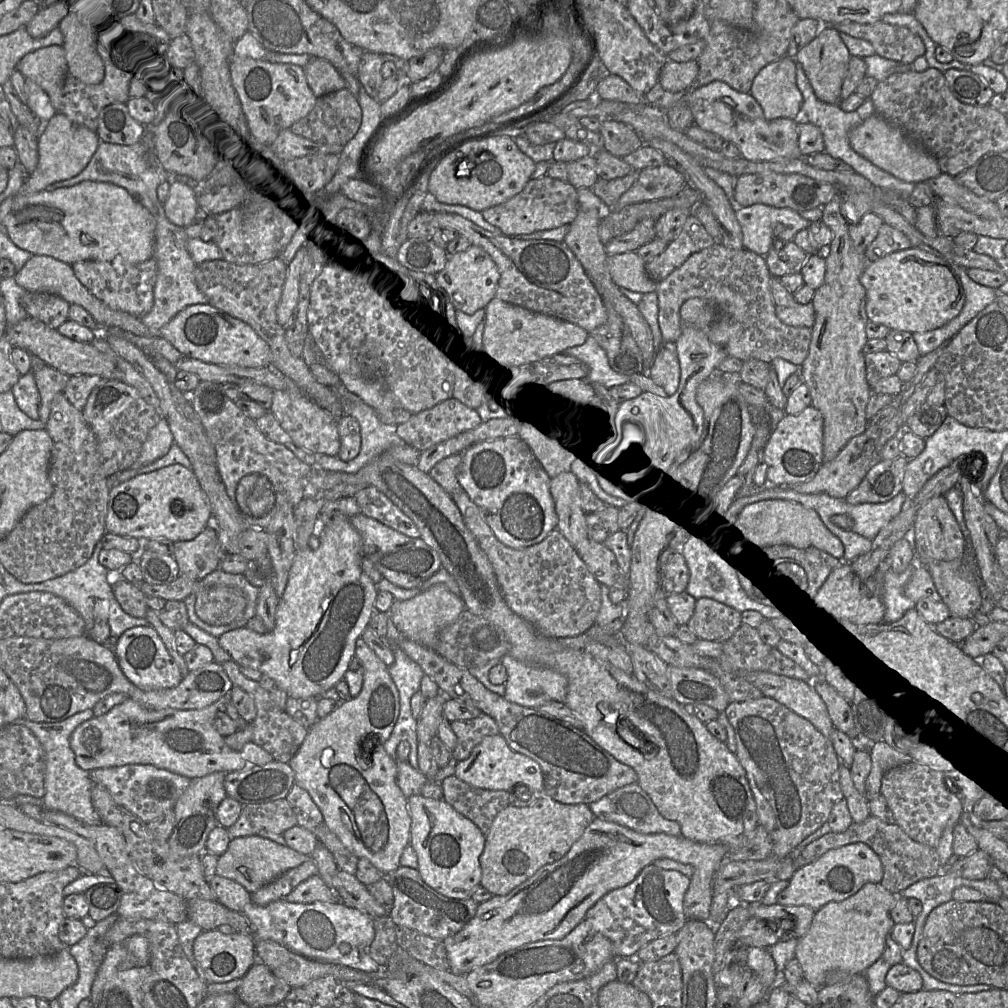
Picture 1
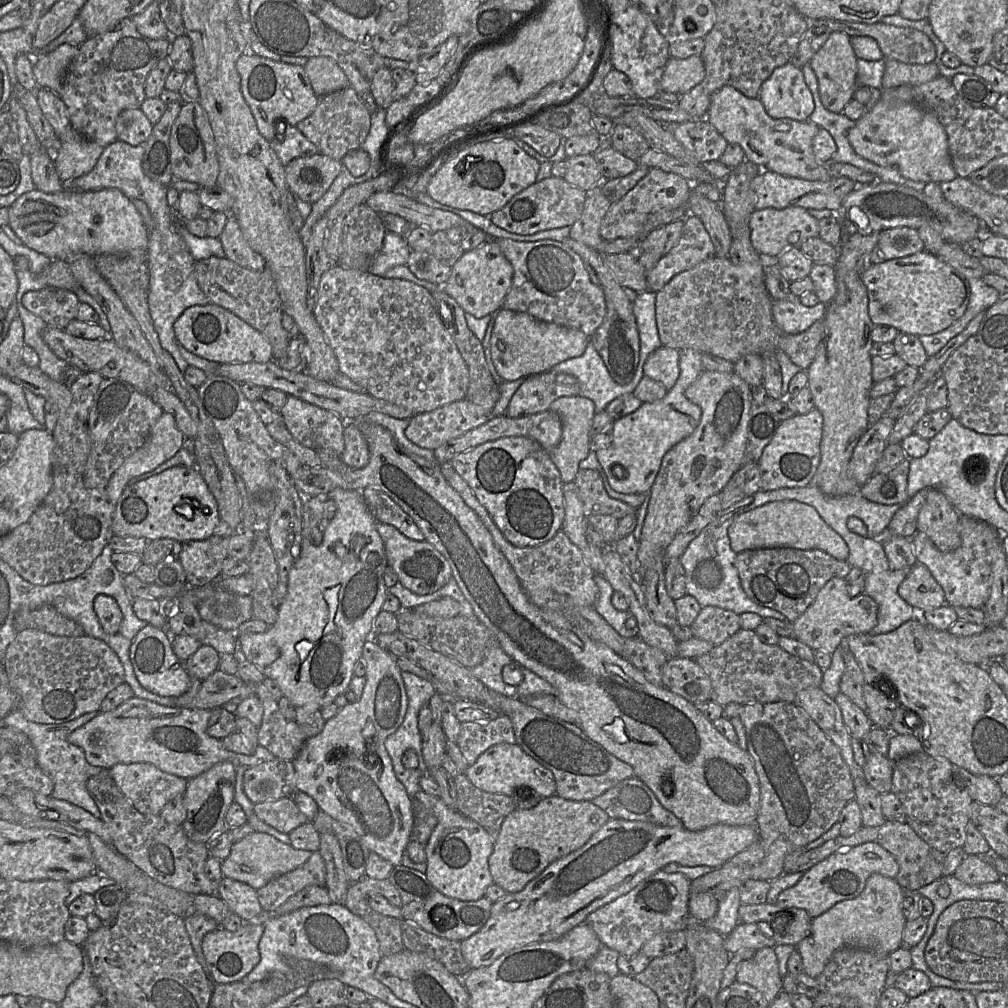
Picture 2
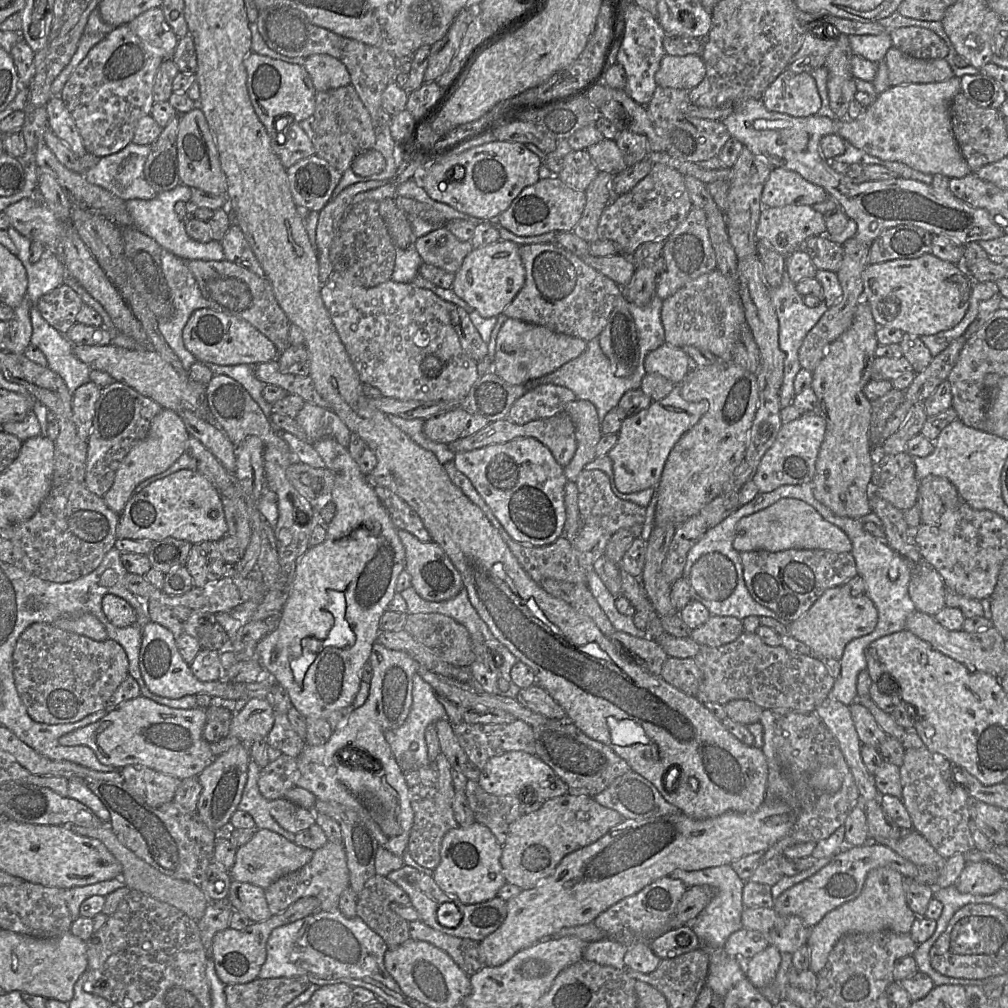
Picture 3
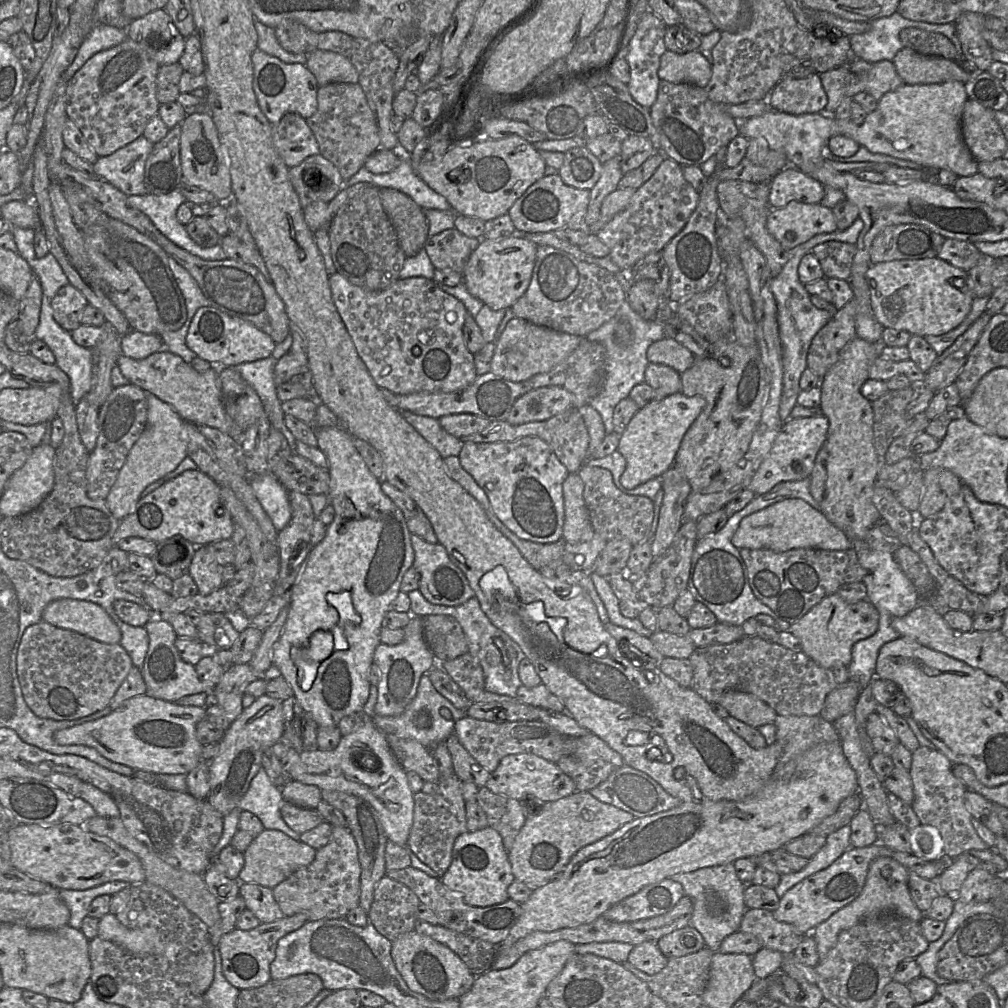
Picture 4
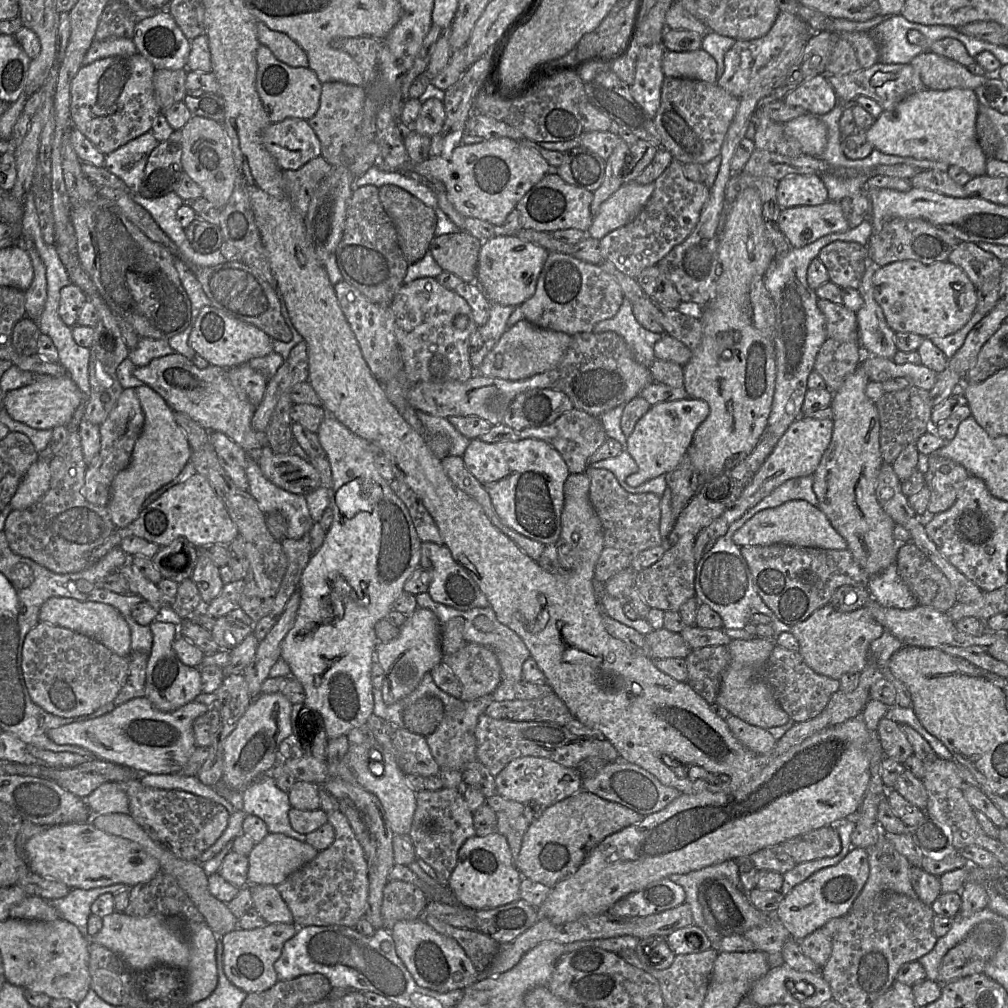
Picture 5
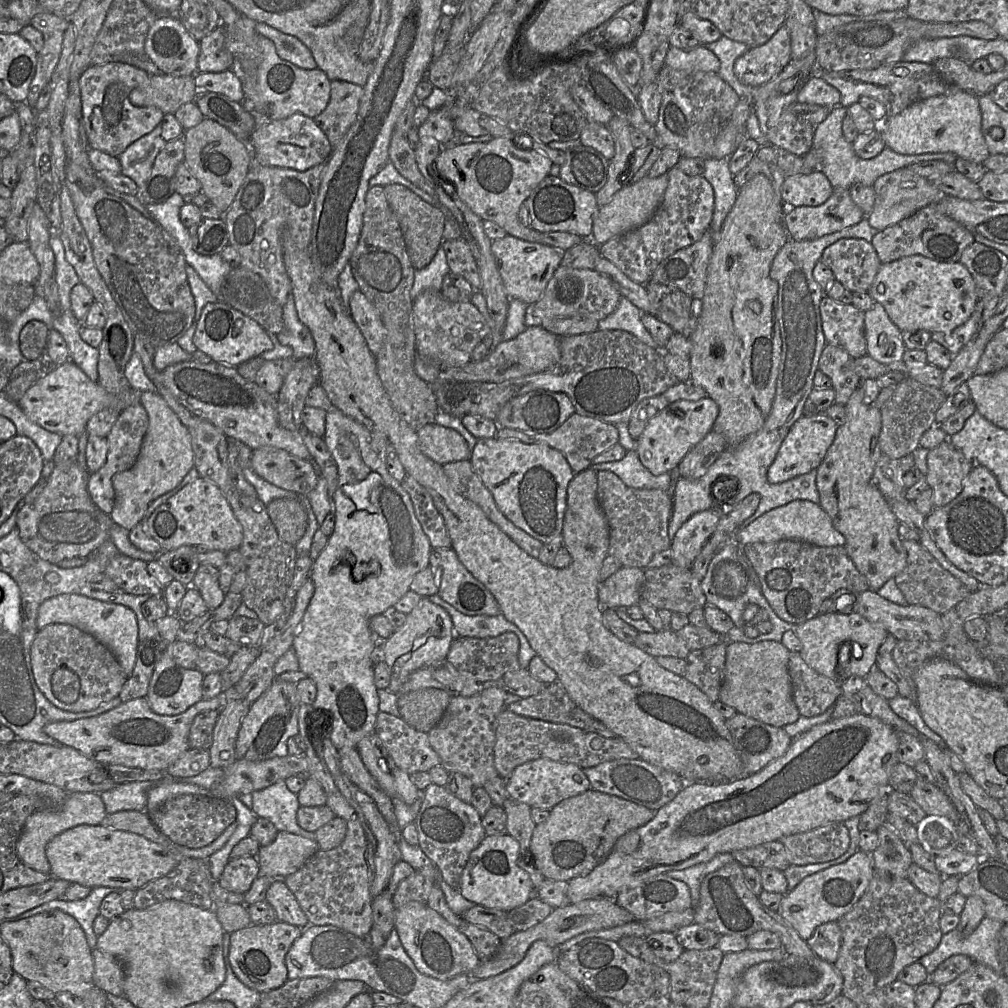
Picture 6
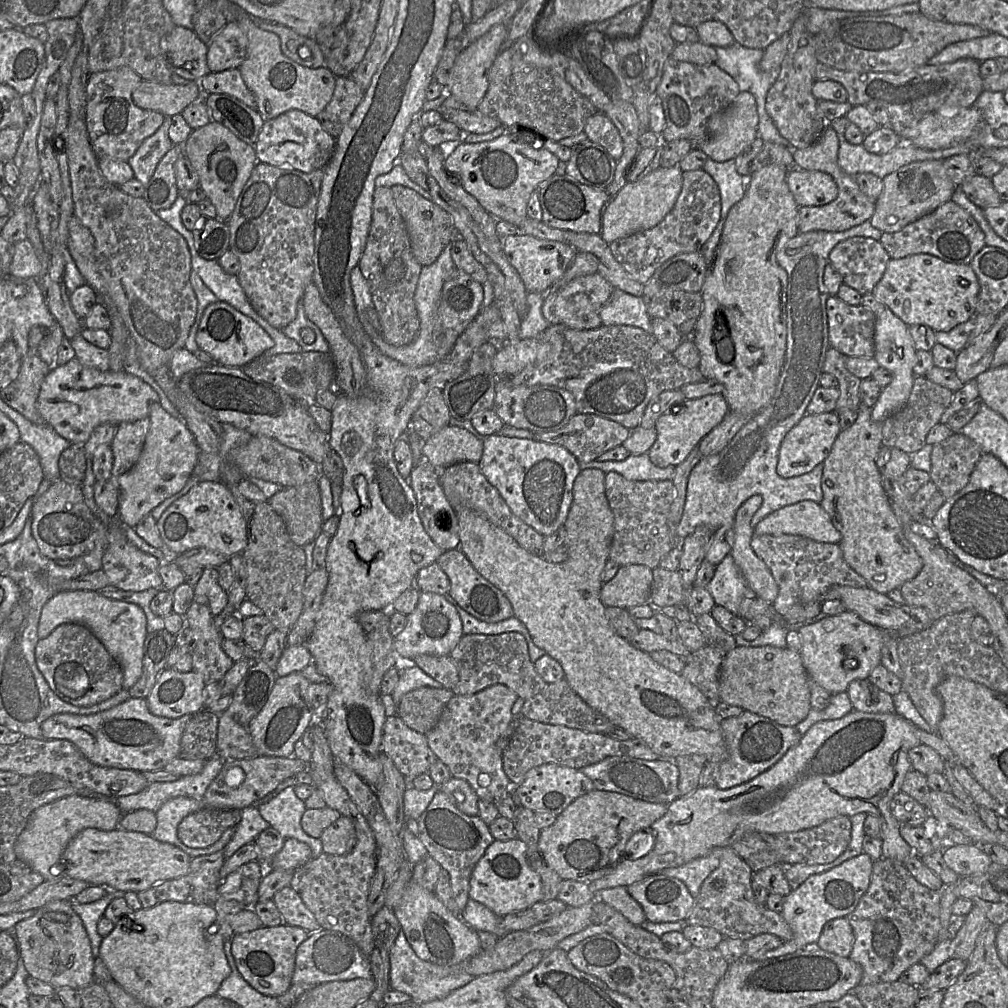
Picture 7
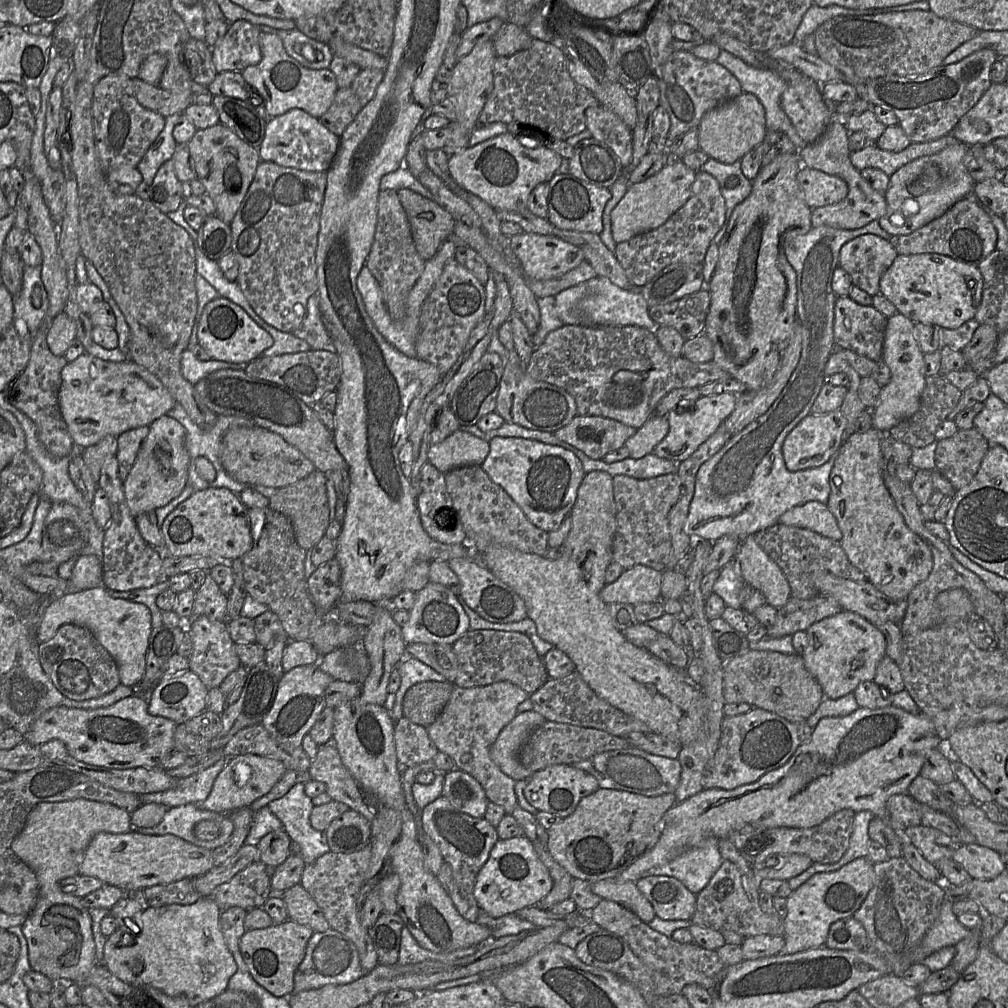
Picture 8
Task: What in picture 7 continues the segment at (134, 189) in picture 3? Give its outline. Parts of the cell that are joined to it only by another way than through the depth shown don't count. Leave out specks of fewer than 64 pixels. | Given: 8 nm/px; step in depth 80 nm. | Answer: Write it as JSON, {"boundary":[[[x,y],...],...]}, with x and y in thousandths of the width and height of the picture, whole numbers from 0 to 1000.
{"boundary":[[[164,116],[160,126],[143,138],[126,160],[133,171],[133,177],[143,185],[149,180],[159,159],[173,144],[168,137],[169,124],[170,116]]]}

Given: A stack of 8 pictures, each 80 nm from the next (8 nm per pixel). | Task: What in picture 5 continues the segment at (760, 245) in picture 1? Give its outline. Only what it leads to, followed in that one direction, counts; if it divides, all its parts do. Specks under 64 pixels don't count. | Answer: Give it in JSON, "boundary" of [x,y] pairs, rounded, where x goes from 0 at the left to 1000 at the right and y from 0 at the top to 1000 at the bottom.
{"boundary":[[[822,198],[810,204],[776,207],[771,225],[786,246],[797,245],[820,232],[842,227],[833,201]]]}

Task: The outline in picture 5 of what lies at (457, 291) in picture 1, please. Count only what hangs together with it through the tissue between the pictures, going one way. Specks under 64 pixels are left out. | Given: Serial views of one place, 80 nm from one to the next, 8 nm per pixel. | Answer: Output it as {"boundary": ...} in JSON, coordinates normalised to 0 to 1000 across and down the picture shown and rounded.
{"boundary":[[[491,234],[478,239],[474,253],[472,279],[486,301],[516,304],[532,289],[533,278],[545,249],[513,234]]]}

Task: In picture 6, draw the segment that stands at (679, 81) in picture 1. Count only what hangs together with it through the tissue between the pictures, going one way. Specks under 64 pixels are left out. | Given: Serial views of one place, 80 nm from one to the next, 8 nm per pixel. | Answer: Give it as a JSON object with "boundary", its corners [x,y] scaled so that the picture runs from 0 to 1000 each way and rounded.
{"boundary":[[[697,44],[688,49],[674,49],[666,46],[660,57],[660,65],[670,69],[712,71],[714,61]]]}

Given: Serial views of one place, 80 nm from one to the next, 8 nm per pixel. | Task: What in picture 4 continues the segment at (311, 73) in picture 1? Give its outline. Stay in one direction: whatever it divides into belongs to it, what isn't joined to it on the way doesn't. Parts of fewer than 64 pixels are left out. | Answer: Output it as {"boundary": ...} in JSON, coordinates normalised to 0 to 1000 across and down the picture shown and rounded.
{"boundary":[[[329,51],[307,52],[303,65],[313,75],[316,86],[328,82],[353,83],[356,79],[355,71],[347,60]]]}

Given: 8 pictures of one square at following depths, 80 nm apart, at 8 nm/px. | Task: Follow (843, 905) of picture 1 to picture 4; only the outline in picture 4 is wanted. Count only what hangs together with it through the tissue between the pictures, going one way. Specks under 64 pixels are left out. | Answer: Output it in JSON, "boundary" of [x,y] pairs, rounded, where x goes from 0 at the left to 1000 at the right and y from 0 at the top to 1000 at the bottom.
{"boundary":[[[872,850],[866,853],[862,858],[859,874],[852,889],[829,904],[820,913],[811,918],[805,925],[813,952],[817,951],[829,937],[834,924],[842,922],[860,912],[885,905],[894,910],[912,915],[918,907],[910,901],[903,889],[901,865],[895,857],[885,851]]]}

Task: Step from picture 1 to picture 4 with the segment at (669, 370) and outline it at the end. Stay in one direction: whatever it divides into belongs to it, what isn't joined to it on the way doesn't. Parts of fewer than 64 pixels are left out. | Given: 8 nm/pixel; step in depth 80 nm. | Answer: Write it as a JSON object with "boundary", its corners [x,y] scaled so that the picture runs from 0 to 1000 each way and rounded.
{"boundary":[[[659,335],[648,340],[641,353],[645,361],[662,362],[675,371],[689,359],[689,353],[668,335]]]}

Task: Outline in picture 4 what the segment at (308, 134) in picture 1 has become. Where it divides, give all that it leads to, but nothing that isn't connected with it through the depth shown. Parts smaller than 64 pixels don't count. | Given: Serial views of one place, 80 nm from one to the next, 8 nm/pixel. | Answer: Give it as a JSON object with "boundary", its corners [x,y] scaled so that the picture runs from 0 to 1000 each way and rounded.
{"boundary":[[[328,82],[316,86],[314,101],[313,112],[304,118],[304,122],[315,141],[316,153],[327,160],[343,180],[361,166],[363,159],[378,147],[371,114],[355,82]]]}

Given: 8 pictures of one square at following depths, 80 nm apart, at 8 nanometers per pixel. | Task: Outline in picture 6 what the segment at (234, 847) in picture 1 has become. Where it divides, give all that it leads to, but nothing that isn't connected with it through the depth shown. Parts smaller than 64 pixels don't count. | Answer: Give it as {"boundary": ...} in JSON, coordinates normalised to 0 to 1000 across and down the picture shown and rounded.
{"boundary":[[[276,825],[269,837],[257,841],[254,848],[257,869],[282,872],[295,864],[315,843],[313,834],[286,825]]]}

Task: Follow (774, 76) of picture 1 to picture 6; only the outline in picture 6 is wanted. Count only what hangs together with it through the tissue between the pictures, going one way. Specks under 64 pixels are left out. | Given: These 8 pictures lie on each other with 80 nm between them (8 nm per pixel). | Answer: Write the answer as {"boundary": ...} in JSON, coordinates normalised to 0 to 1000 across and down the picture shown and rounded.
{"boundary":[[[813,71],[807,72],[791,90],[791,101],[825,107],[833,103],[833,91],[820,82]]]}

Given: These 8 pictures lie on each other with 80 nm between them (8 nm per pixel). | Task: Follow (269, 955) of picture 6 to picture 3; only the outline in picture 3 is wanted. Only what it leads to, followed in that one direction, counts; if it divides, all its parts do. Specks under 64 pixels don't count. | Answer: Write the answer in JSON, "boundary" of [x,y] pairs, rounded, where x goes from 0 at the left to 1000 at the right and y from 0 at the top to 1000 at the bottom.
{"boundary":[[[301,890],[290,896],[285,902],[259,915],[249,915],[241,922],[224,921],[211,931],[210,948],[214,965],[225,976],[245,975],[256,970],[258,961],[265,949],[265,934],[269,925],[278,919],[293,915],[317,904],[317,894],[313,890]]]}

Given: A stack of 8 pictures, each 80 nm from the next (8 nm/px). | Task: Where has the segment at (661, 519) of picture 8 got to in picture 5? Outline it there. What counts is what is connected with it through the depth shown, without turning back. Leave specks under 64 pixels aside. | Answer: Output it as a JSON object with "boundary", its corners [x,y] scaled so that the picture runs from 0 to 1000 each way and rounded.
{"boundary":[[[582,463],[580,469],[585,475],[585,499],[598,523],[600,543],[611,544],[630,552],[638,546],[660,540],[655,529],[656,493],[648,489],[622,488],[609,470],[601,465]]]}

